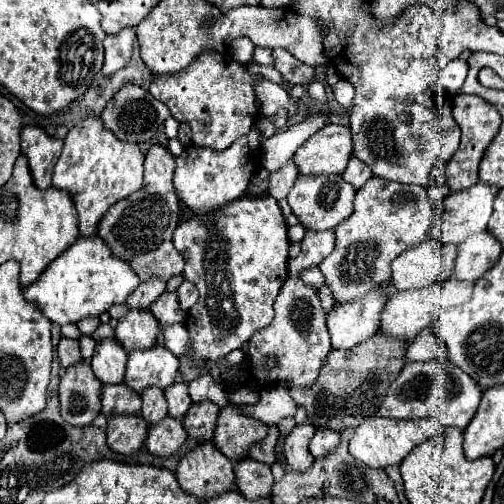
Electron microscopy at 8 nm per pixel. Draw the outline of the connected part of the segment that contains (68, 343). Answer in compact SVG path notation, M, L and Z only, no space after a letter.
M61 338L59 346L57 346L57 352L59 352L59 360L61 360L61 366L63 366L63 368L67 368L67 366L73 366L73 364L81 362L79 342L77 342L77 340Z

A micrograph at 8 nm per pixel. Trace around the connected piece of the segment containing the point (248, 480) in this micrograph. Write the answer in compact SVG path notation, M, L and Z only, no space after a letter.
M243 458L235 464L235 486L249 500L269 498L273 482L275 480L267 464L259 464L251 458Z

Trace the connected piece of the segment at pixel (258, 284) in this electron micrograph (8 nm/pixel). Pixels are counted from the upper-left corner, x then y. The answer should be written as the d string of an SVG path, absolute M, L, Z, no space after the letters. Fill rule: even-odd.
M243 196L237 198L237 202L231 202L229 206L223 206L221 210L213 210L213 214L197 216L193 220L187 220L177 226L173 234L173 246L179 254L185 258L185 280L193 282L199 288L199 302L189 310L189 318L185 320L185 326L189 322L189 334L193 340L193 356L181 360L181 376L183 380L191 382L199 374L211 374L217 382L227 384L229 378L235 374L235 368L221 368L221 358L229 354L235 348L241 348L249 338L271 324L273 320L273 302L287 278L287 250L289 250L289 238L287 238L287 226L281 216L279 202L271 196ZM205 360L213 366L199 368L197 364Z

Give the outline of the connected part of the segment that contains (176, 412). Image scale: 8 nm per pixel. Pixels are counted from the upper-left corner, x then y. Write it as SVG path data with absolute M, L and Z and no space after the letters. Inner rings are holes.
M175 382L165 390L165 398L169 404L169 416L173 418L183 418L193 404L189 394L187 394L187 384L185 382Z

